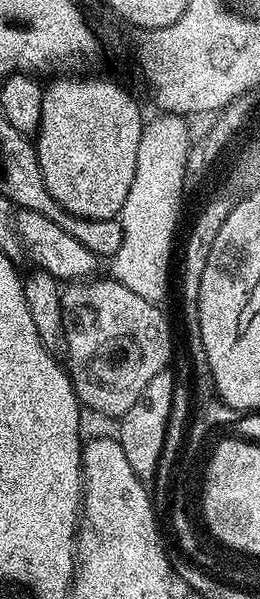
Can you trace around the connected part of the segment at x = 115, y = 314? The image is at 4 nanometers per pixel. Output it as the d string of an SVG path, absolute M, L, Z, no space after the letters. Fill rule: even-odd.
M89 278L83 282L72 282L67 285L68 289L63 289L64 297L64 348L68 352L69 364L66 364L66 371L72 378L72 389L76 391L76 399L80 401L85 409L93 408L96 412L101 412L104 416L113 416L119 418L126 414L126 410L130 410L130 406L134 406L134 402L138 402L138 398L142 398L142 390L146 390L150 378L154 378L154 374L165 371L169 367L168 359L172 356L172 328L168 325L168 320L164 317L163 307L160 304L151 304L146 298L138 298L138 294L134 294L134 290L126 290L126 286L122 286L118 281L105 278L105 280L96 280L97 278Z

